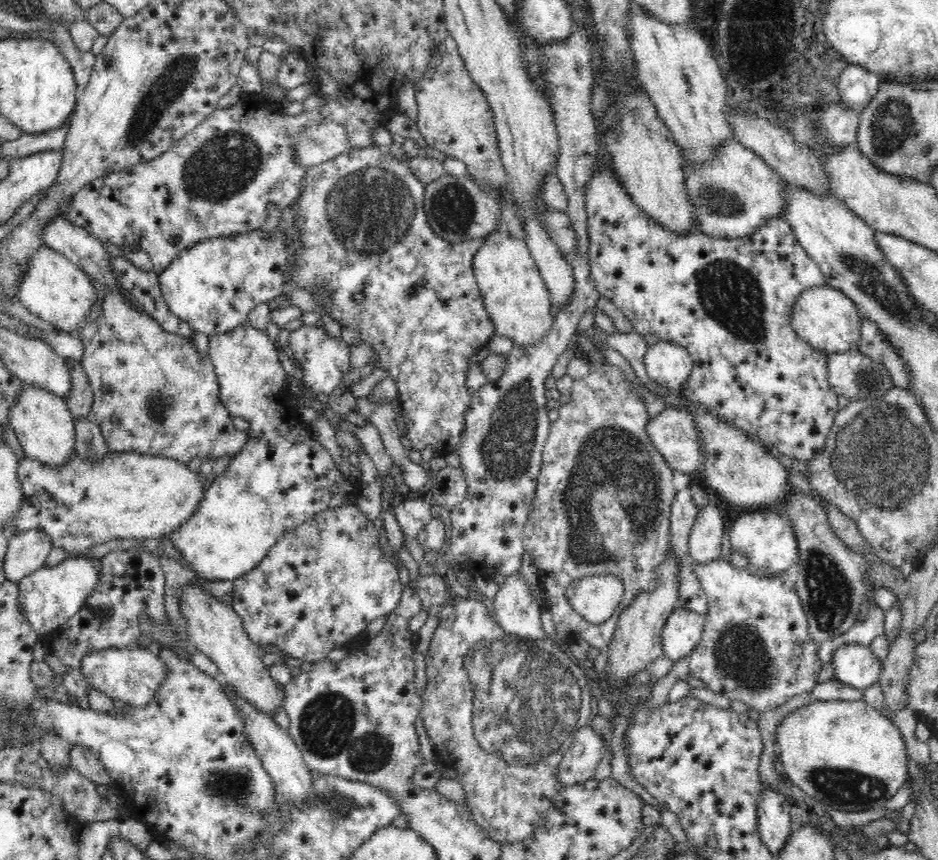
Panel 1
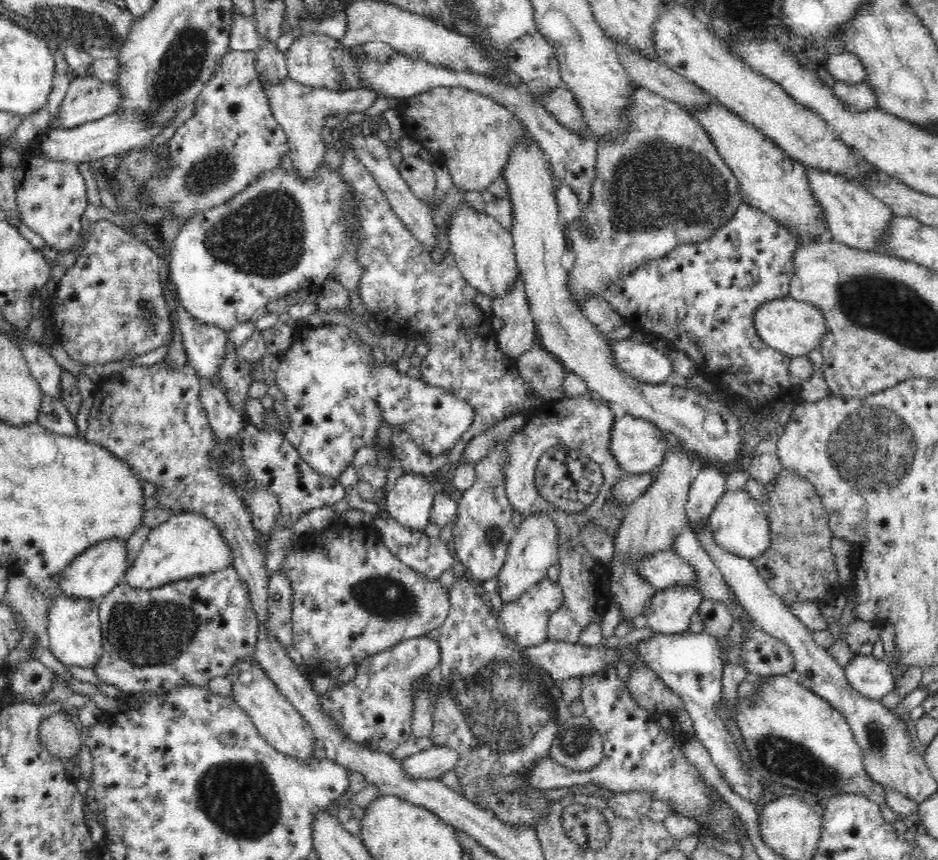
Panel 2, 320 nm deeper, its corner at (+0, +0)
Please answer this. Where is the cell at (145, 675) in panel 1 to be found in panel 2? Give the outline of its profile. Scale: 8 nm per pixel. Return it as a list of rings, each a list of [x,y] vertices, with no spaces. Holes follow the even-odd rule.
[[[56,595],[48,612],[49,650],[63,665],[94,668],[102,654],[102,622],[92,600]]]

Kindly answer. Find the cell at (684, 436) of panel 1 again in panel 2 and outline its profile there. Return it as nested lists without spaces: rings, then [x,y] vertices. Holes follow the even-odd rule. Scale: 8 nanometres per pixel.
[[[619,413],[611,430],[609,447],[613,457],[628,474],[640,474],[654,471],[657,466],[662,464],[665,457],[666,438],[664,432],[652,422]]]

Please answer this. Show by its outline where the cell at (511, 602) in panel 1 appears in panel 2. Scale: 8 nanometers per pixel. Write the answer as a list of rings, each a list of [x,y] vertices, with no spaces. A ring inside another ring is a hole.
[[[532,513],[522,516],[521,524],[510,541],[505,563],[498,573],[499,602],[510,604],[526,593],[532,585],[548,577],[548,568],[560,560],[558,527],[556,520],[546,513]]]

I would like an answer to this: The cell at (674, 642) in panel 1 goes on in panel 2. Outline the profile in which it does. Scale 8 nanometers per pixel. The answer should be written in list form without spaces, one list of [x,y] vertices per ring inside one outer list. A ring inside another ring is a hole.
[[[678,583],[656,591],[646,608],[646,628],[659,635],[689,631],[691,617],[699,611],[702,602],[700,591],[686,583]]]

